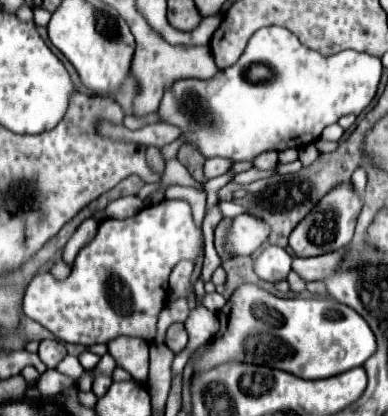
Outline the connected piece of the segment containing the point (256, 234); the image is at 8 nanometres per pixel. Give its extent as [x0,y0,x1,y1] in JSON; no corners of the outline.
[226,215,268,257]

